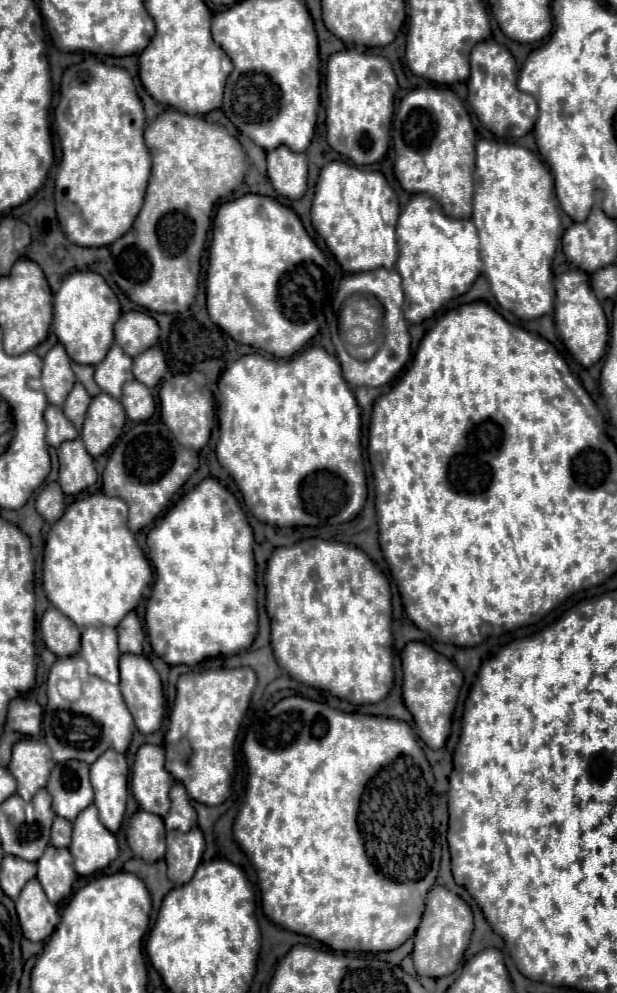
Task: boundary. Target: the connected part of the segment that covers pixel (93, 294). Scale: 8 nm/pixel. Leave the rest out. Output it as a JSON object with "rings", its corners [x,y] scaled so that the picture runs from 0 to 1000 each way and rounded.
{"rings":[[[120,273],[88,295],[84,331],[107,349],[117,364],[133,368],[159,368],[185,345],[185,325],[194,321],[194,303],[165,277],[149,273]]]}

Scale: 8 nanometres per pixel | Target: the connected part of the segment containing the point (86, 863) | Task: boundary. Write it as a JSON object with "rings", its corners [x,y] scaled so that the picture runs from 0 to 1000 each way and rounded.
{"rings":[[[152,811],[139,813],[120,827],[113,859],[120,863],[123,879],[133,883],[175,873],[191,863],[191,847],[162,829]]]}

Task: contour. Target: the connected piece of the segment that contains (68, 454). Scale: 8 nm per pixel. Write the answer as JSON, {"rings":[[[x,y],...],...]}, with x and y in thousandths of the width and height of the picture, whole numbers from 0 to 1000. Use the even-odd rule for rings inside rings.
{"rings":[[[133,442],[104,444],[94,452],[97,462],[97,482],[100,494],[107,498],[130,496],[133,492],[156,486],[159,478],[152,472],[152,462],[139,456],[139,450],[133,448]]]}

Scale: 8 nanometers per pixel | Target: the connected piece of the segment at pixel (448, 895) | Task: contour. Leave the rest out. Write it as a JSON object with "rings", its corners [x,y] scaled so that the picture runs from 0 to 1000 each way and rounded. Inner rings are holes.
{"rings":[[[703,891],[703,895],[697,895],[694,899],[681,934],[666,944],[671,947],[666,964],[677,983],[720,984],[736,980],[762,950],[765,936],[768,936],[768,927],[765,927],[762,911],[739,899],[726,897],[723,893]]]}

